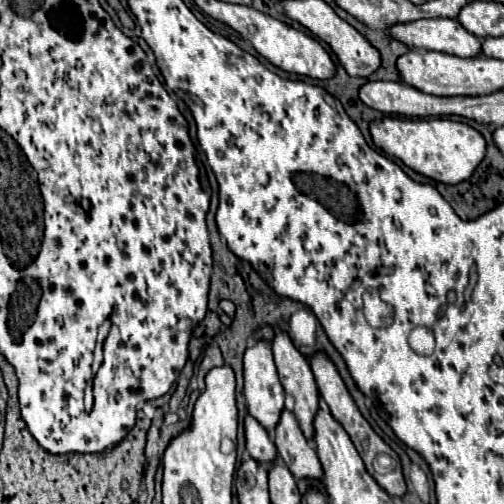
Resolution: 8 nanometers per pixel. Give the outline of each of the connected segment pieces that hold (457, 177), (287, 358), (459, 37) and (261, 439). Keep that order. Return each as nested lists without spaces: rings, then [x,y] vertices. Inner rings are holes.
[[[385,116],[381,122],[371,122],[369,126],[373,144],[385,154],[399,158],[411,170],[433,178],[443,184],[459,184],[467,180],[483,160],[485,140],[483,136],[463,122],[449,122],[441,118],[393,118]]]
[[[277,332],[273,338],[273,356],[279,372],[279,380],[287,394],[295,396],[295,416],[303,434],[313,438],[313,416],[319,406],[319,392],[305,356],[293,346],[287,332]]]
[[[429,18],[413,22],[397,22],[387,28],[387,34],[407,48],[439,50],[453,56],[477,56],[479,40],[469,34],[455,18]]]
[[[245,416],[245,444],[251,458],[255,458],[261,464],[271,464],[271,460],[277,460],[275,444],[269,440],[267,430],[251,416]]]

